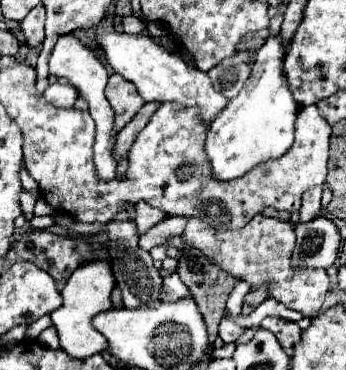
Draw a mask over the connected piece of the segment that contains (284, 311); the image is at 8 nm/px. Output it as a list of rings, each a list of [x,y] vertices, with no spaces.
[[[264,300],[248,318],[242,316],[242,314],[236,316],[236,322],[242,324],[242,326],[246,326],[246,328],[258,328],[260,322],[262,322],[264,318],[268,318],[268,316],[278,316],[278,318],[294,320],[294,322],[298,322],[300,318],[304,318],[304,316],[298,314],[296,310],[288,310],[286,306],[282,306],[282,304],[276,302],[276,300]]]

